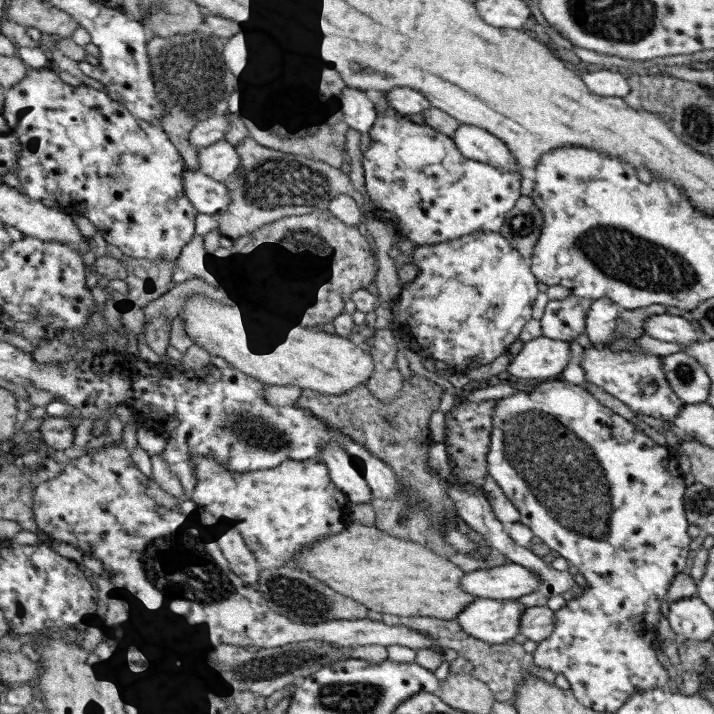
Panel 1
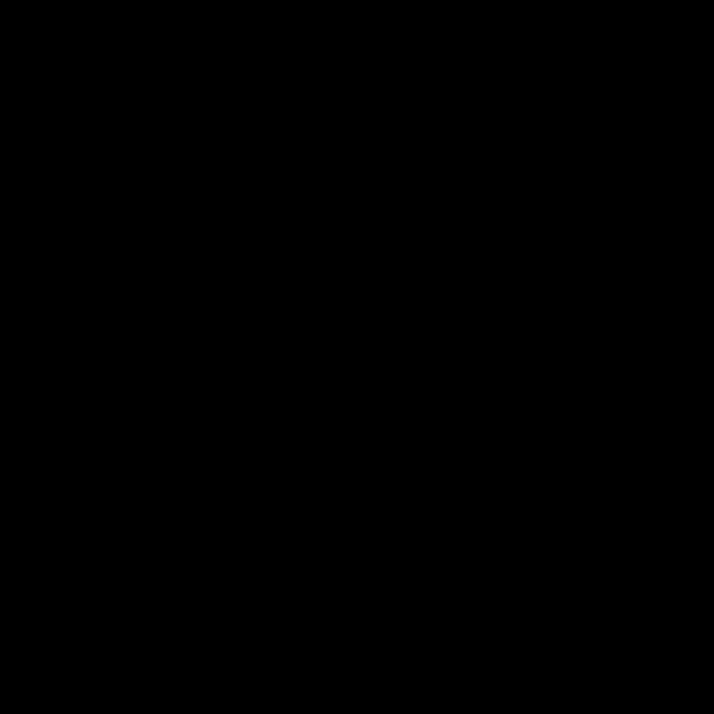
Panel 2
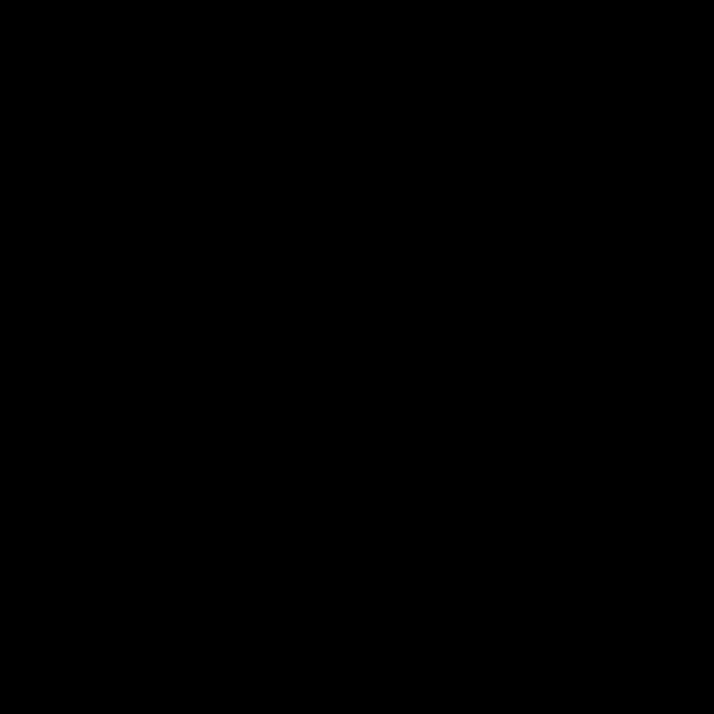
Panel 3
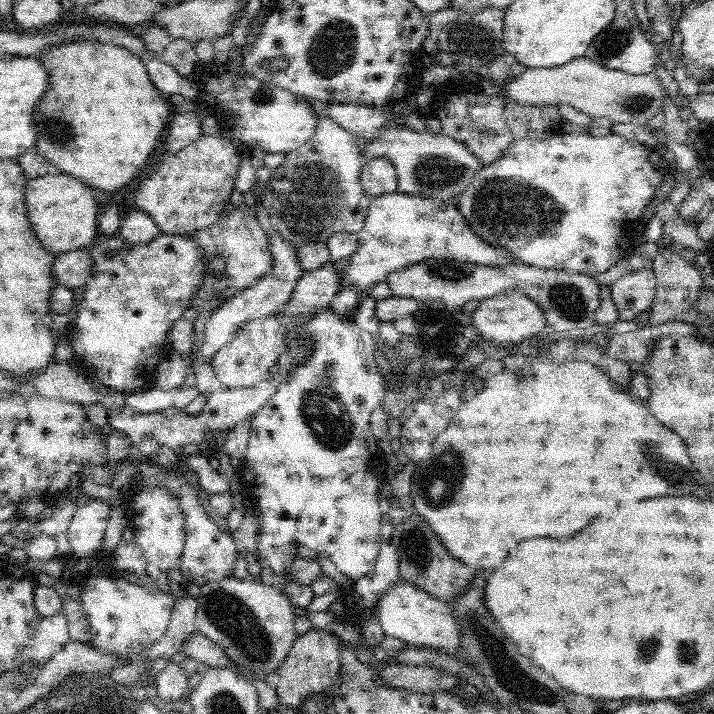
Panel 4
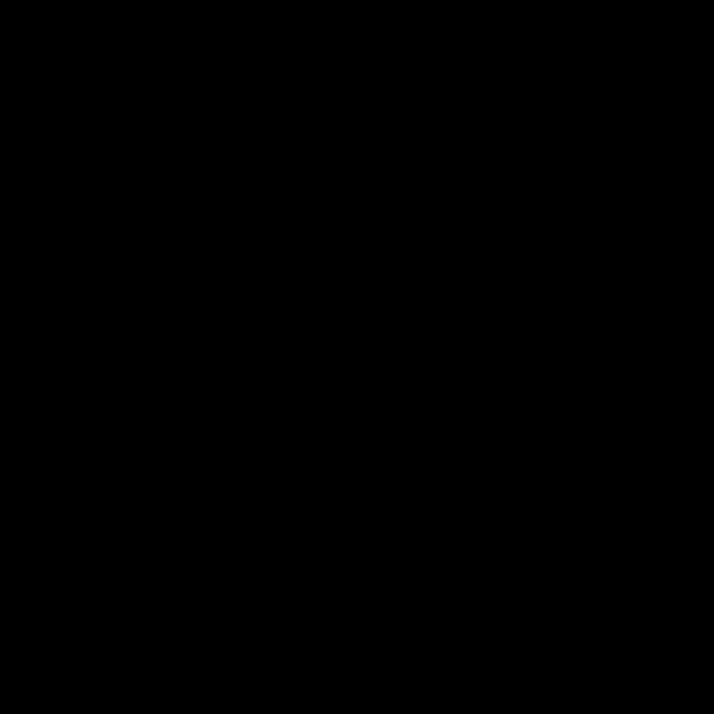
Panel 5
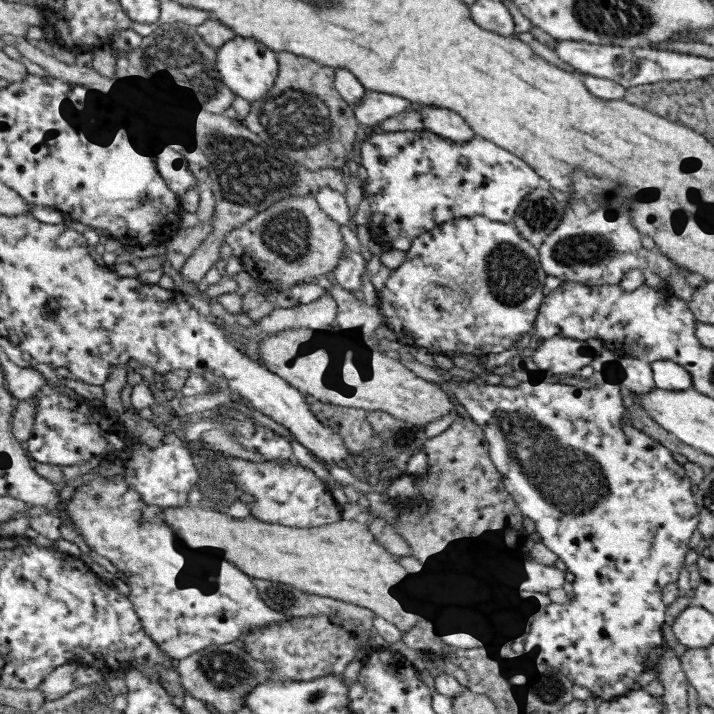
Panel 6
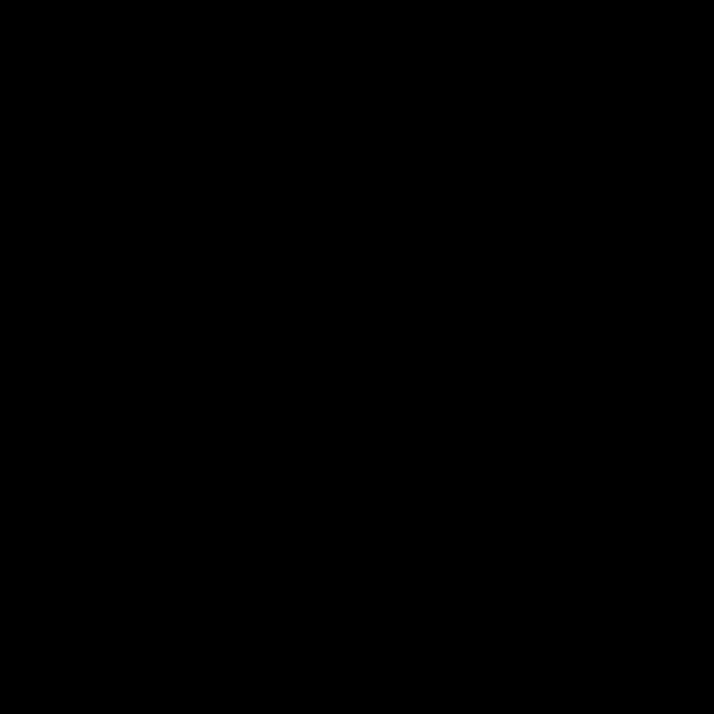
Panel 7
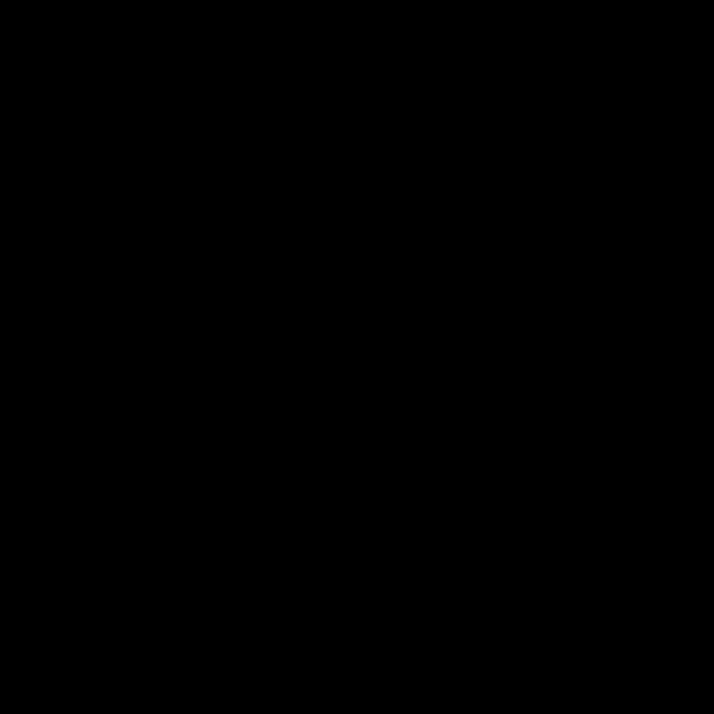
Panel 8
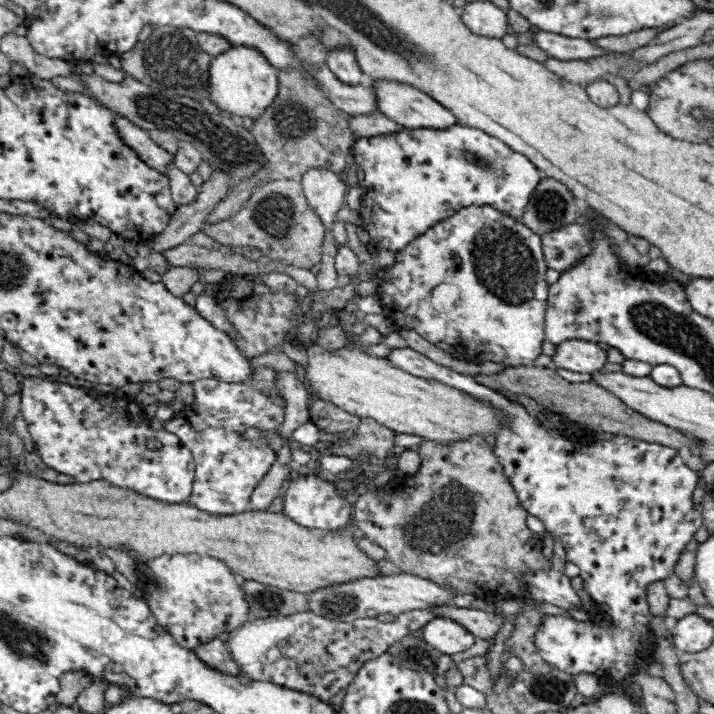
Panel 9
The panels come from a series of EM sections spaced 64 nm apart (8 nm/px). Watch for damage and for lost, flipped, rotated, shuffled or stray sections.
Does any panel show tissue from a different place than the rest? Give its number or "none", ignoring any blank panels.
4

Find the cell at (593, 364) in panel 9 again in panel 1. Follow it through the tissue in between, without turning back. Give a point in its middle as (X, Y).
(541, 358)

